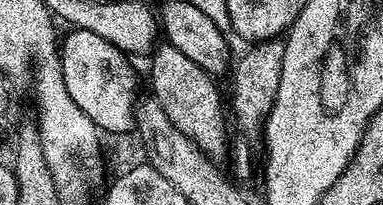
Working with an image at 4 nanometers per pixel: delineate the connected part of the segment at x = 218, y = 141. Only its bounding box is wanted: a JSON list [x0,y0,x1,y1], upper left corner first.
[149,41,226,157]

